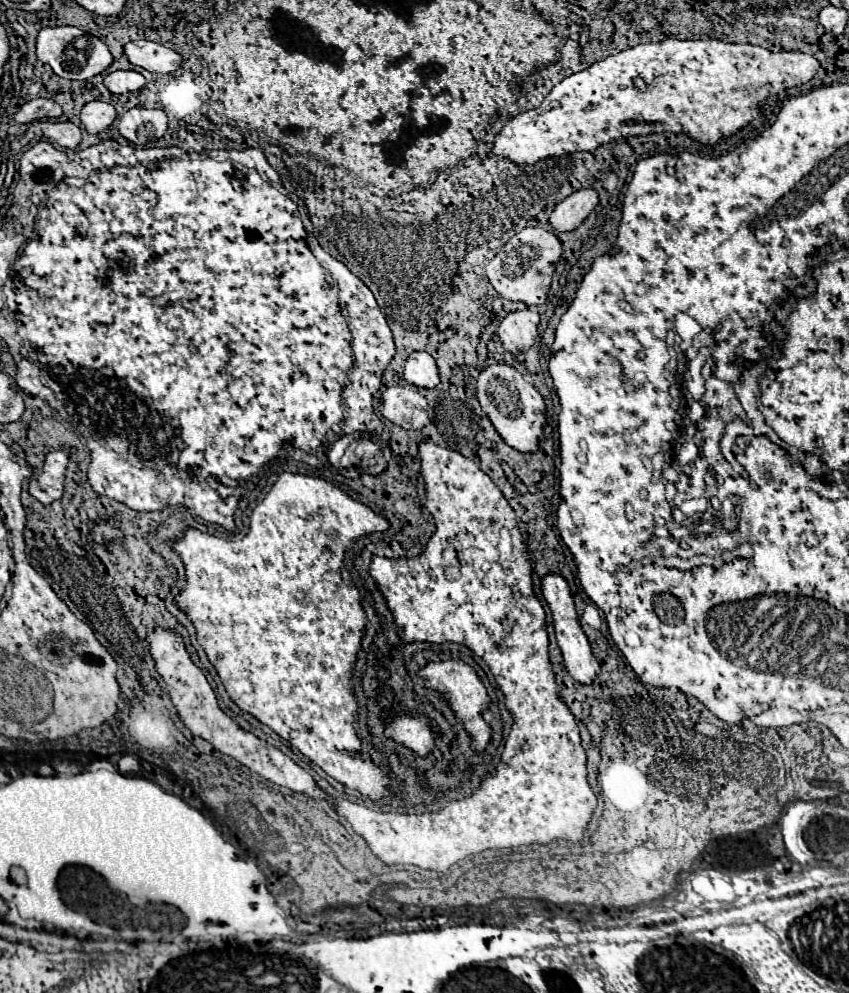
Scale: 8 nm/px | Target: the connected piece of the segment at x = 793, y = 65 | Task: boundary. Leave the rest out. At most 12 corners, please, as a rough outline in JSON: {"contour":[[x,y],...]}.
{"contour":[[640,44],[558,82],[496,136],[532,164],[620,136],[714,144],[812,54]]}

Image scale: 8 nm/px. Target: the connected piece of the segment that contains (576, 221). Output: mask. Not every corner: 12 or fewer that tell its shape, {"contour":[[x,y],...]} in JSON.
{"contour":[[580,188],[552,212],[558,232],[574,230],[598,206],[594,188]]}

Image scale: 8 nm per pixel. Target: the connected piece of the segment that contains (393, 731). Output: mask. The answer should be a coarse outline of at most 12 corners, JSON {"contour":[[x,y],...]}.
{"contour":[[396,718],[386,734],[420,756],[434,748],[426,718]]}

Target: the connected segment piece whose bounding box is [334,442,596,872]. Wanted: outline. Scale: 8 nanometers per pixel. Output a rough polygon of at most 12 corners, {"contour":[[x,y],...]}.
{"contour":[[418,452],[436,532],[374,556],[404,642],[466,644],[514,724],[470,798],[334,806],[384,864],[580,840],[596,808],[514,510]]}

